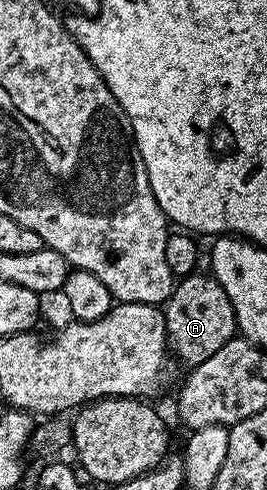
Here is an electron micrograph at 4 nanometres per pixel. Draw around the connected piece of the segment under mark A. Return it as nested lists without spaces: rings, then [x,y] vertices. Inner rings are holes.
[[[199,275],[198,300],[186,300],[181,304],[178,298],[166,301],[164,311],[166,314],[166,339],[171,353],[174,352],[186,363],[187,369],[192,369],[200,362],[208,362],[220,346],[235,339],[238,332],[236,310],[232,310],[232,302],[228,302],[228,294],[220,286],[220,282],[213,275]]]

